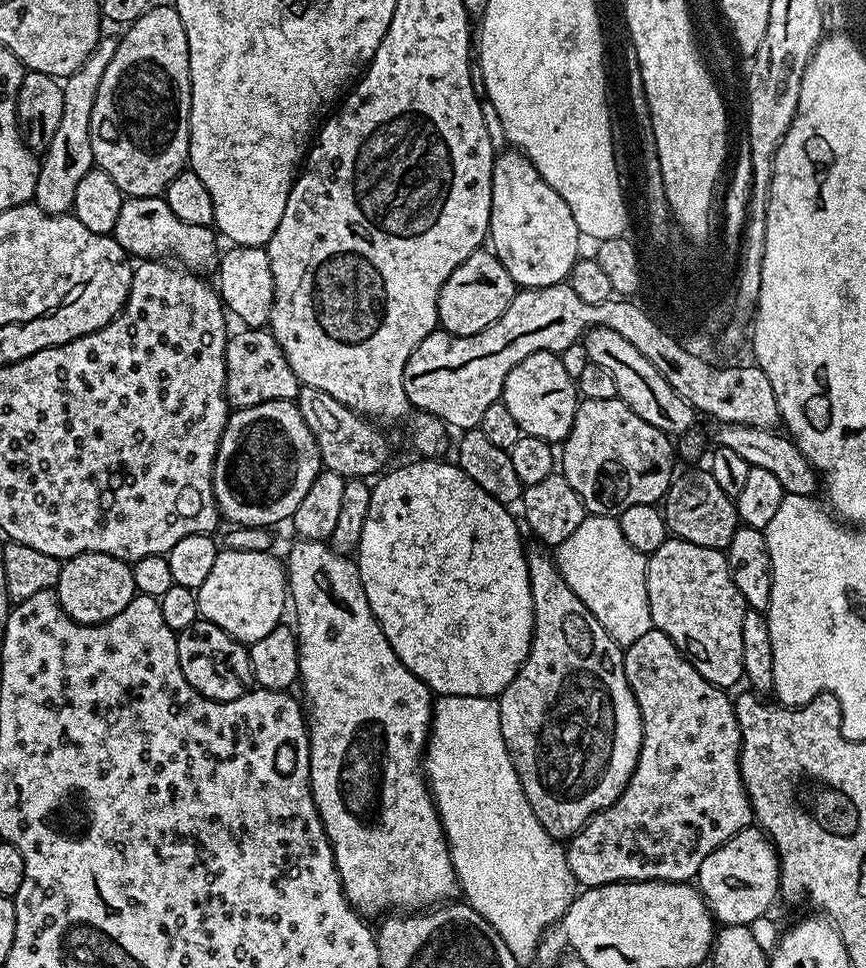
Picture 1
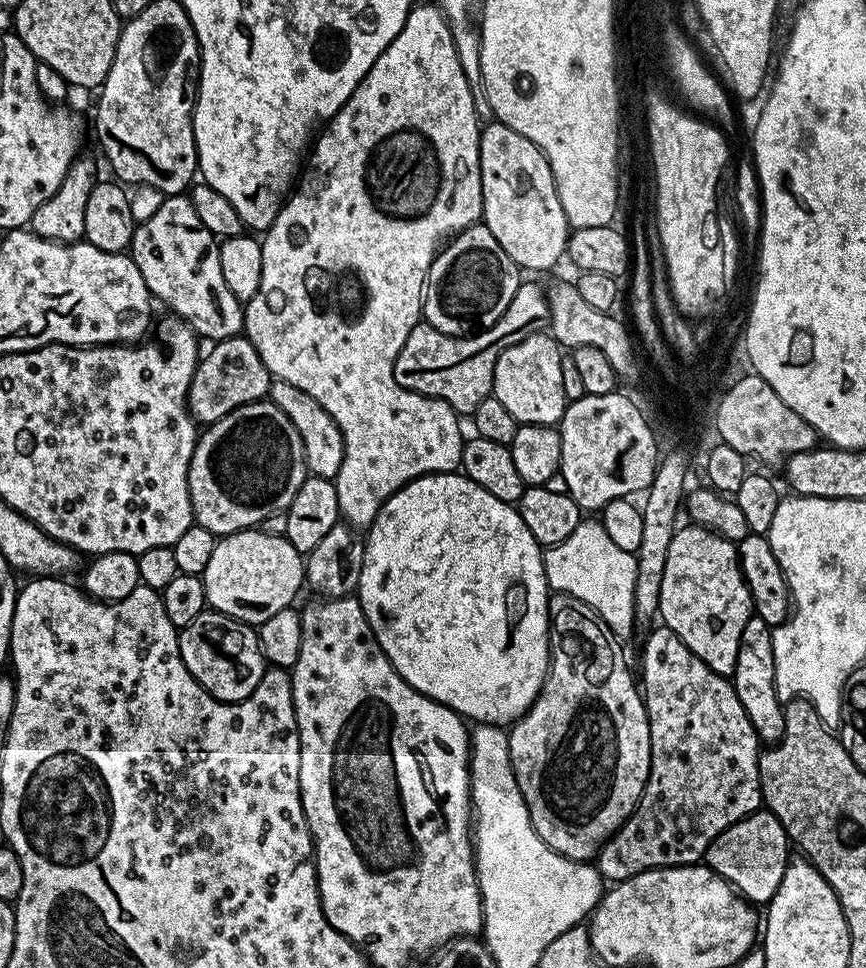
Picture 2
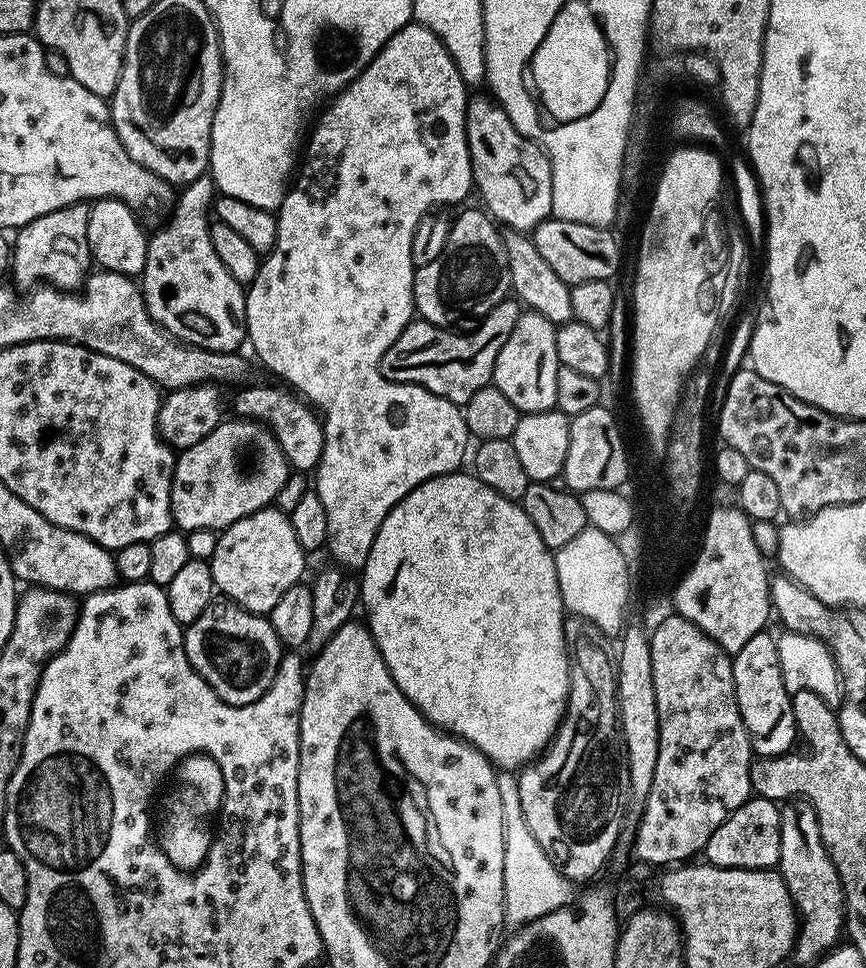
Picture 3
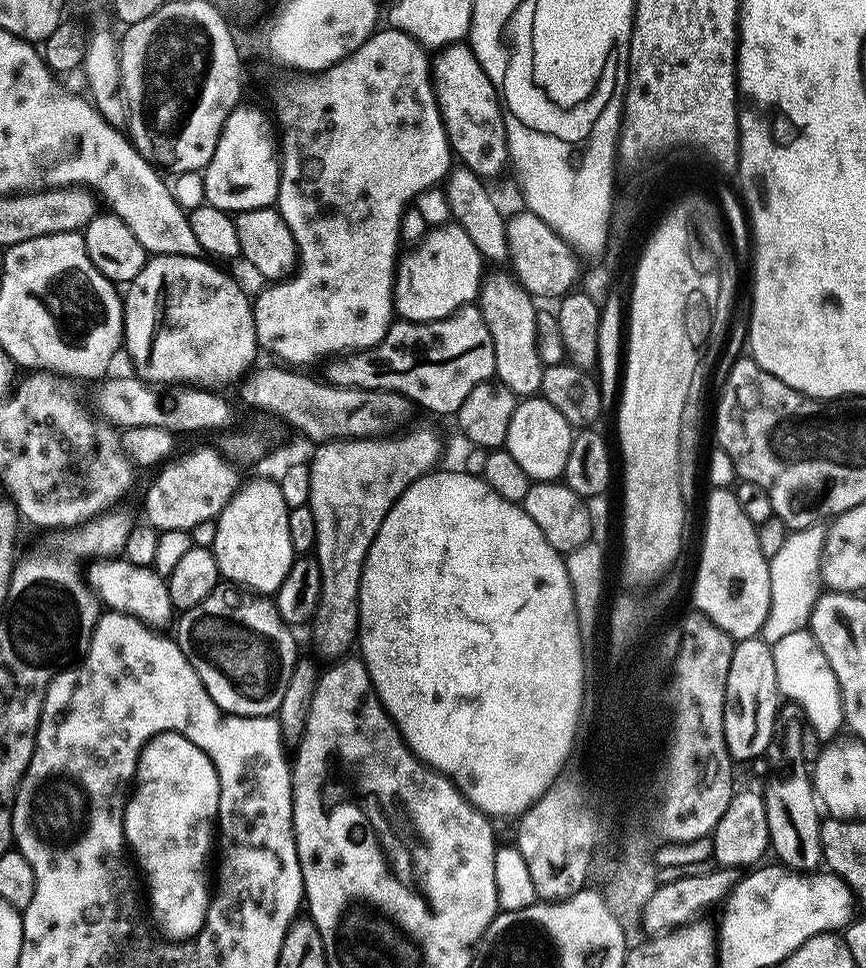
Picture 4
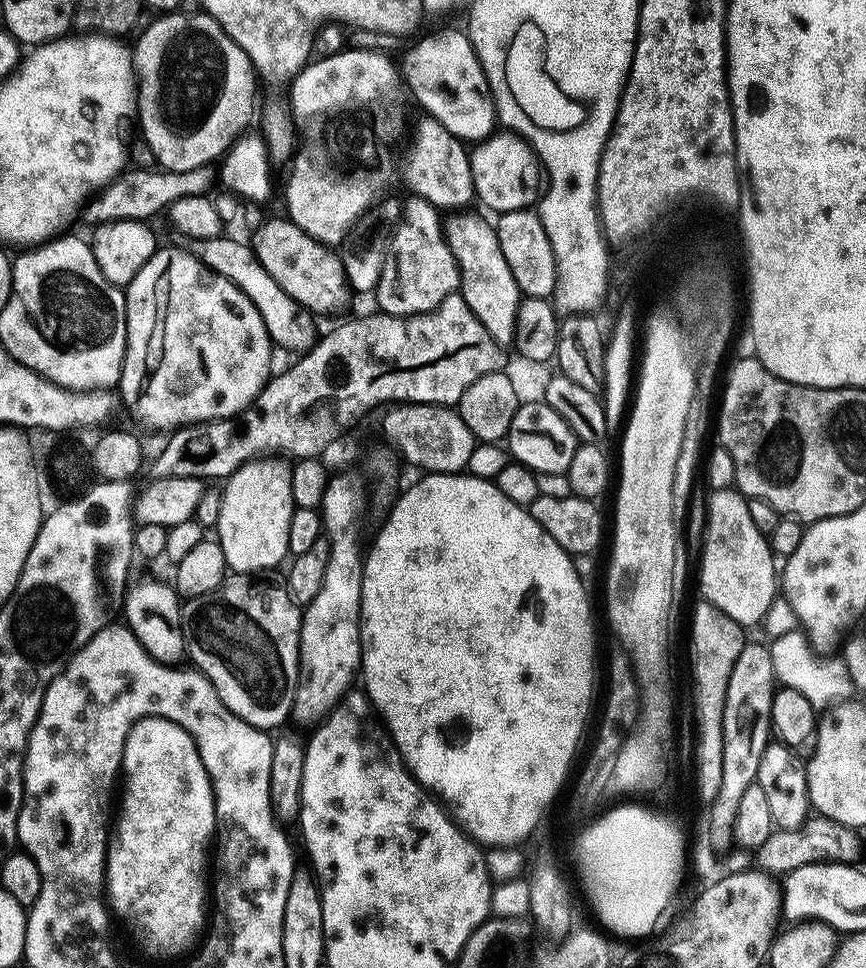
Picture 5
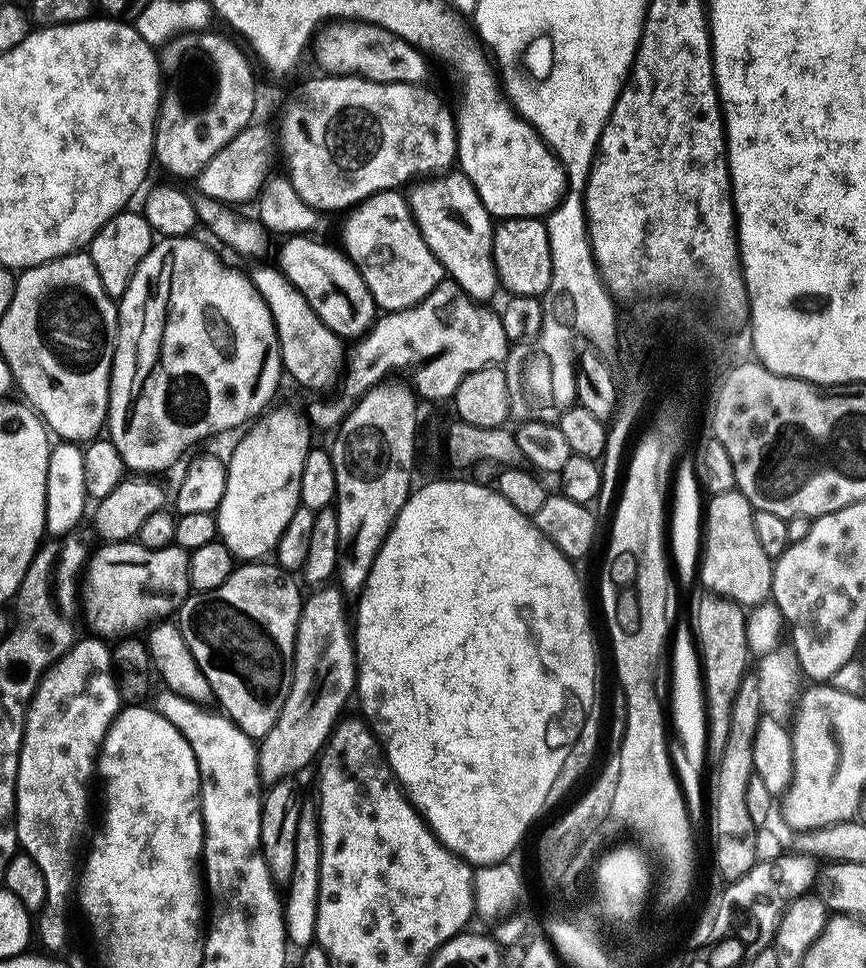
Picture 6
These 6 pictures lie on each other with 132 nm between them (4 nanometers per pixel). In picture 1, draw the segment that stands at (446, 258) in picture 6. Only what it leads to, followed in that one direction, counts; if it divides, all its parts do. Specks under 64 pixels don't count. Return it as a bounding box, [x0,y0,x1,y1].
[502,353,578,446]

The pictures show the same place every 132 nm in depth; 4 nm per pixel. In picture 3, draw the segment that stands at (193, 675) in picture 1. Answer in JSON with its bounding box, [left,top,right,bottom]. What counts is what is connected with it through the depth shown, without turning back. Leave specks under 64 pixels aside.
[184,598,282,704]

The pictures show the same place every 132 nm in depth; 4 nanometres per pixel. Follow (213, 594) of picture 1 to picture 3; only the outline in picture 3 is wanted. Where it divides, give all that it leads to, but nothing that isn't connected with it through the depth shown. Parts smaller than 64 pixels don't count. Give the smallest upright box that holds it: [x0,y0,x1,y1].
[210,506,306,614]

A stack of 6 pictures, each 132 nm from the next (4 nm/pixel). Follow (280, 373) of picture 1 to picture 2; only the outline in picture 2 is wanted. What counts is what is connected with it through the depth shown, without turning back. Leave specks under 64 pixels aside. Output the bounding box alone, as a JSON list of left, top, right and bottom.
[188,334,270,426]

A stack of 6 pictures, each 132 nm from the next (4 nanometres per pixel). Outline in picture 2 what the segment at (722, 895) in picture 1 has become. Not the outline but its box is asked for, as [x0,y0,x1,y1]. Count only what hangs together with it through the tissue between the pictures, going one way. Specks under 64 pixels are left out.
[706,810,790,906]

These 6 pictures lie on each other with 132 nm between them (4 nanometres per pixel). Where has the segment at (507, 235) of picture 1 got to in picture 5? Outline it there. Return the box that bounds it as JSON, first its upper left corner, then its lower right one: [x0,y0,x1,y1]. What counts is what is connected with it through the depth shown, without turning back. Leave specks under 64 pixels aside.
[406,28,497,142]

